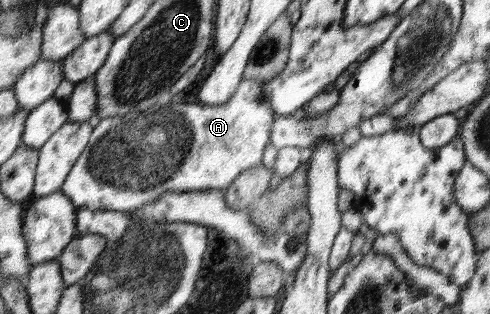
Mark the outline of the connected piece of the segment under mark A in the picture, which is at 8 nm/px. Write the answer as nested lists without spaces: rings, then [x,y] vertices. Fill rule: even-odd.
[[[244,78],[232,99],[224,105],[155,104],[148,110],[136,110],[124,116],[95,121],[88,150],[83,151],[84,158],[80,158],[80,162],[75,162],[72,174],[68,173],[60,191],[68,195],[78,209],[126,213],[159,200],[165,192],[226,189],[241,172],[261,162],[271,140],[276,115],[264,97],[266,82]]]

